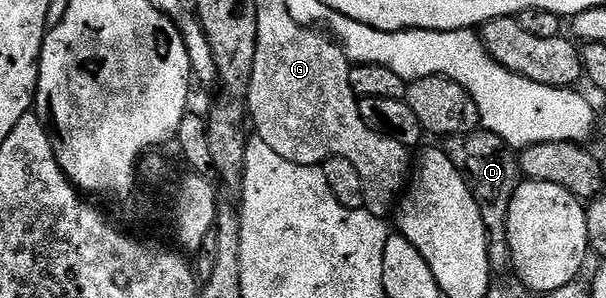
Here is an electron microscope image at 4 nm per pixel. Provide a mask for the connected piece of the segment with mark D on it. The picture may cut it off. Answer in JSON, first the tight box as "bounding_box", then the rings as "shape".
{"bounding_box":[443,129,519,272],"shape":[[[484,129],[466,135],[448,136],[444,140],[443,150],[447,153],[451,165],[459,169],[479,205],[479,217],[483,217],[485,232],[489,234],[490,268],[494,272],[508,272],[513,262],[509,248],[509,210],[519,182],[517,155],[495,133]]]}

